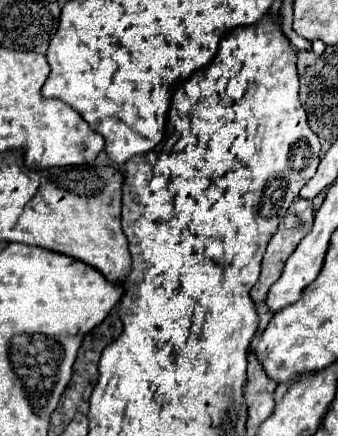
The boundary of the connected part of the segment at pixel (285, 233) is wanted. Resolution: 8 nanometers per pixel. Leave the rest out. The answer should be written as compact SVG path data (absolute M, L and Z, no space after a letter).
M298 198L286 212L286 216L280 220L278 232L268 242L264 260L262 260L262 274L260 280L254 284L250 296L258 304L266 298L270 286L280 278L286 260L296 250L298 242L312 230L314 222L314 210L312 200Z

